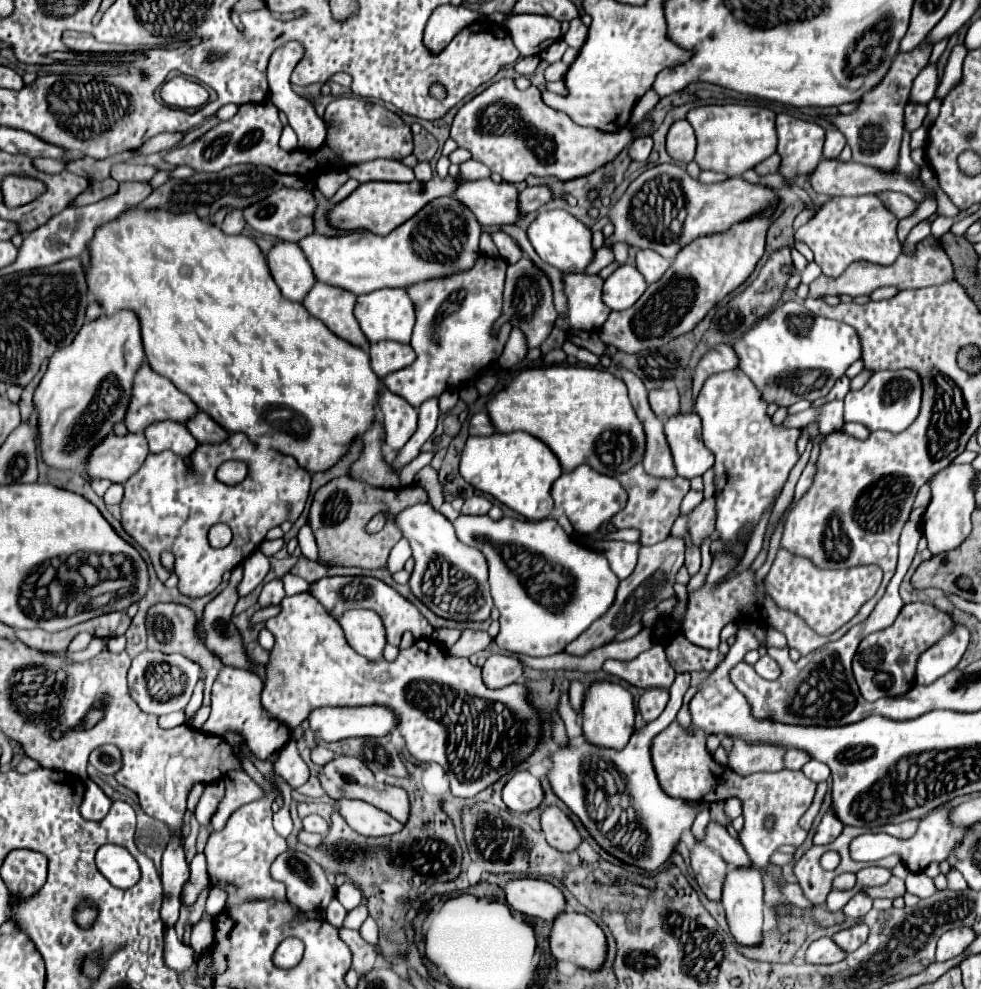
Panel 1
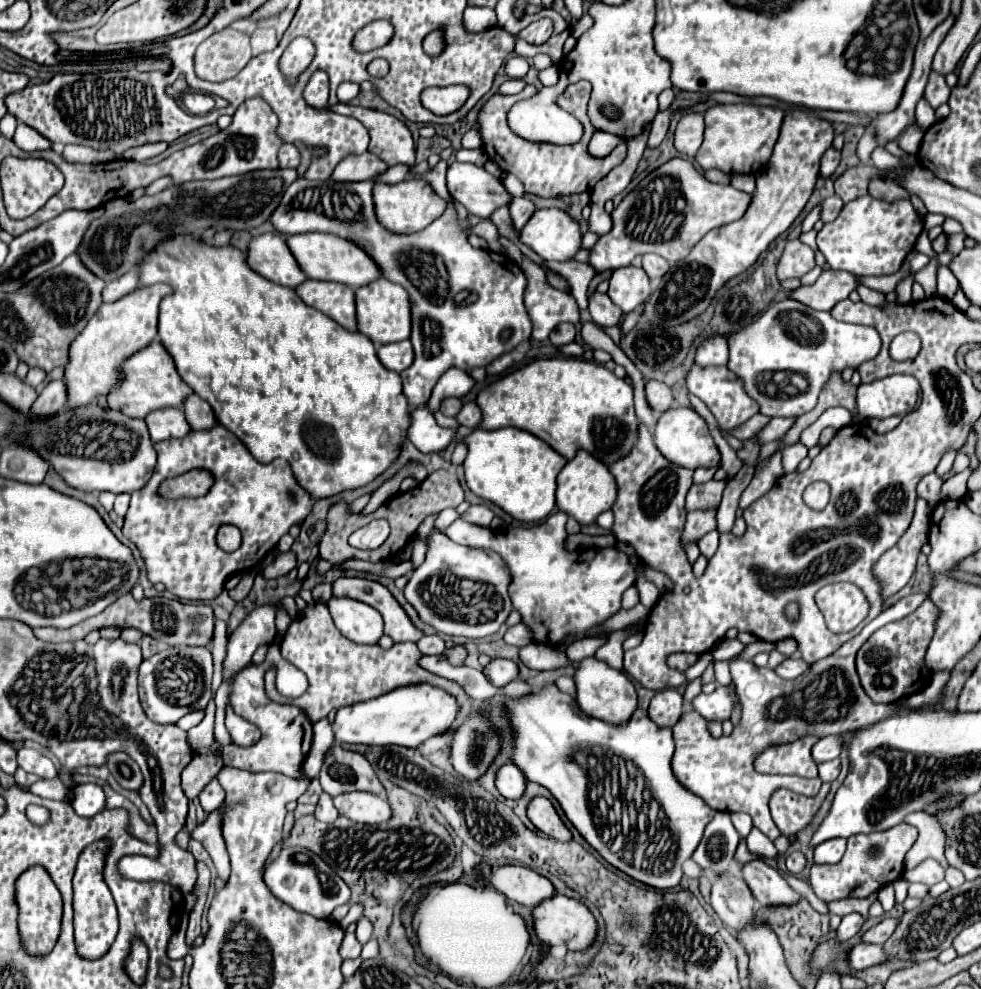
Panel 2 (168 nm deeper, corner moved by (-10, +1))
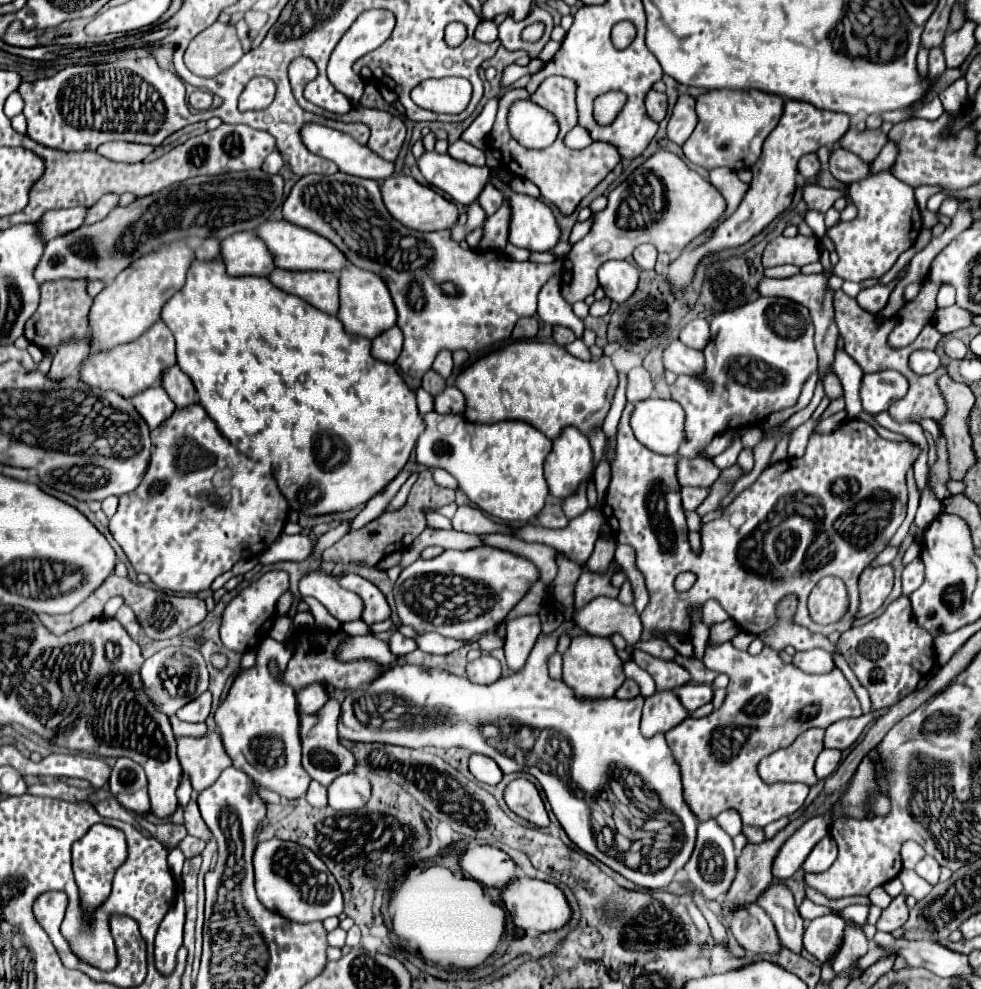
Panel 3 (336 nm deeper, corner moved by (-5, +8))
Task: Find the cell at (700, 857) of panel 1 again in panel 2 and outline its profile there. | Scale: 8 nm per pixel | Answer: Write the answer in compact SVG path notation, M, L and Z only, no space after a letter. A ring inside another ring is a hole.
M732 870L724 872L724 876L716 876L710 892L710 906L722 918L722 922L730 930L742 928L754 916L754 896L744 880Z

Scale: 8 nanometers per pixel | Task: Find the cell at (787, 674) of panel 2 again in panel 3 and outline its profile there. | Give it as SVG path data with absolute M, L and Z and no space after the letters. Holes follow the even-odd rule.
M811 649L803 653L795 653L793 663L805 673L829 673L831 669L835 669L831 653L825 649Z

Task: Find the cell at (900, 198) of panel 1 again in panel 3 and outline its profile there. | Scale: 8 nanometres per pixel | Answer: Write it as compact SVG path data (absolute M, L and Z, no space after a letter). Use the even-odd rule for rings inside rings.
M835 149L835 151L831 151L831 157L829 157L829 171L835 179L843 181L845 185L851 185L869 175L869 165L863 163L851 151Z

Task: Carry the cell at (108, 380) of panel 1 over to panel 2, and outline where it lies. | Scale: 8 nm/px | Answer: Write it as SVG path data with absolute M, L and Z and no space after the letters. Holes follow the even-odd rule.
M156 284L150 288L138 288L128 296L120 298L112 304L102 304L96 316L88 322L82 334L72 342L70 360L64 366L64 382L68 392L66 408L80 408L88 404L96 404L100 396L108 396L112 388L120 386L122 374L120 368L124 358L136 354L146 348L156 338L158 324L158 304L170 294L172 288L166 284Z

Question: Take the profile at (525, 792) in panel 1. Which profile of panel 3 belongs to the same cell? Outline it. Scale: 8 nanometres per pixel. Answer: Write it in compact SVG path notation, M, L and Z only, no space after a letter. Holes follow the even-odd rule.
M477 753L469 757L469 771L477 781L487 783L487 785L497 785L503 777L501 769L495 765L493 759L485 755L477 755Z

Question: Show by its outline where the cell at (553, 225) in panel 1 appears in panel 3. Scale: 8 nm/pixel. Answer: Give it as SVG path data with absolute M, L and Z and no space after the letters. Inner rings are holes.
M509 193L511 207L509 243L529 251L549 251L557 245L561 231L551 209L535 197Z

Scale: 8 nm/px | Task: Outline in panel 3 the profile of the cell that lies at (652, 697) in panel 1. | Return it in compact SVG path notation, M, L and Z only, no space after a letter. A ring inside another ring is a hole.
M673 691L655 693L643 705L641 733L645 737L653 737L655 733L667 733L683 719L687 719L687 715L689 711L681 705L679 697Z

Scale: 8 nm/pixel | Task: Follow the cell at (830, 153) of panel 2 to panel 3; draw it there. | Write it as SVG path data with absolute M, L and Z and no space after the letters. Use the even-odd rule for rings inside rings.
M809 153L809 155L801 157L797 169L799 169L799 175L803 175L805 179L811 179L811 177L819 175L819 171L821 171L821 163L819 163L819 159L817 159L815 153Z

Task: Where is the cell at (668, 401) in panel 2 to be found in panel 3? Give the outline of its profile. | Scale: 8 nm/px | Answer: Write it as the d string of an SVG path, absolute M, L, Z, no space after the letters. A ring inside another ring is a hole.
M633 367L627 373L627 401L639 403L649 397L653 397L653 383L649 371L643 367Z

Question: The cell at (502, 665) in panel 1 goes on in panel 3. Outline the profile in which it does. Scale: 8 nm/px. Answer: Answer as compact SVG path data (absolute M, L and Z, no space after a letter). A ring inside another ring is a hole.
M481 655L479 659L475 659L467 665L465 673L471 683L491 685L501 677L501 663L491 655Z

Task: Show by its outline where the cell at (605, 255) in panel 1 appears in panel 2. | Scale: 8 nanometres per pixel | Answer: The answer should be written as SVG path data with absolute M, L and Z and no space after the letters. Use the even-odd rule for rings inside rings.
M568 260L568 262L544 262L546 266L558 270L570 284L570 290L572 290L572 296L576 298L580 310L586 310L588 306L588 284L592 282L592 278L596 276L596 270L586 264L586 262L576 262L576 260Z

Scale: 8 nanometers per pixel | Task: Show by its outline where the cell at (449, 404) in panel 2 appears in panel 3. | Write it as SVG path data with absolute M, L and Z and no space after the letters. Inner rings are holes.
M429 369L429 371L423 375L423 379L421 379L421 387L423 387L427 393L437 395L439 391L443 391L443 387L445 387L445 379L439 377L439 373L435 373L433 369Z

